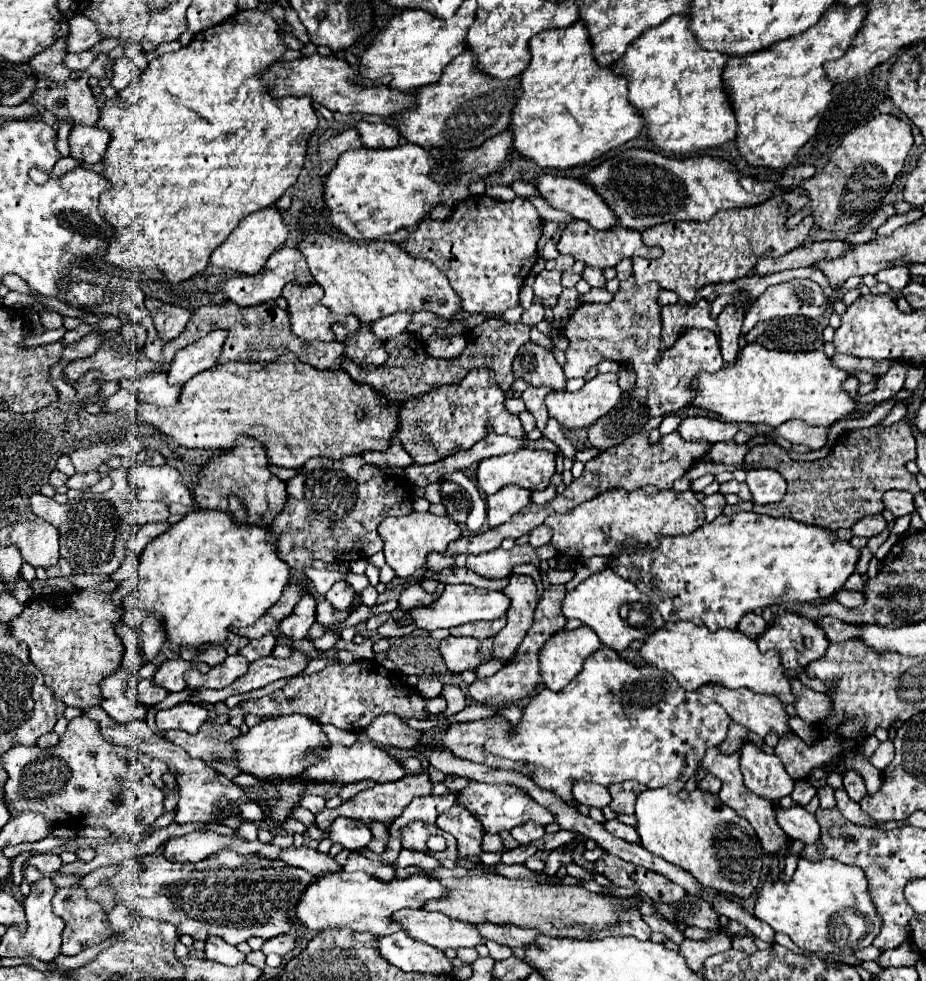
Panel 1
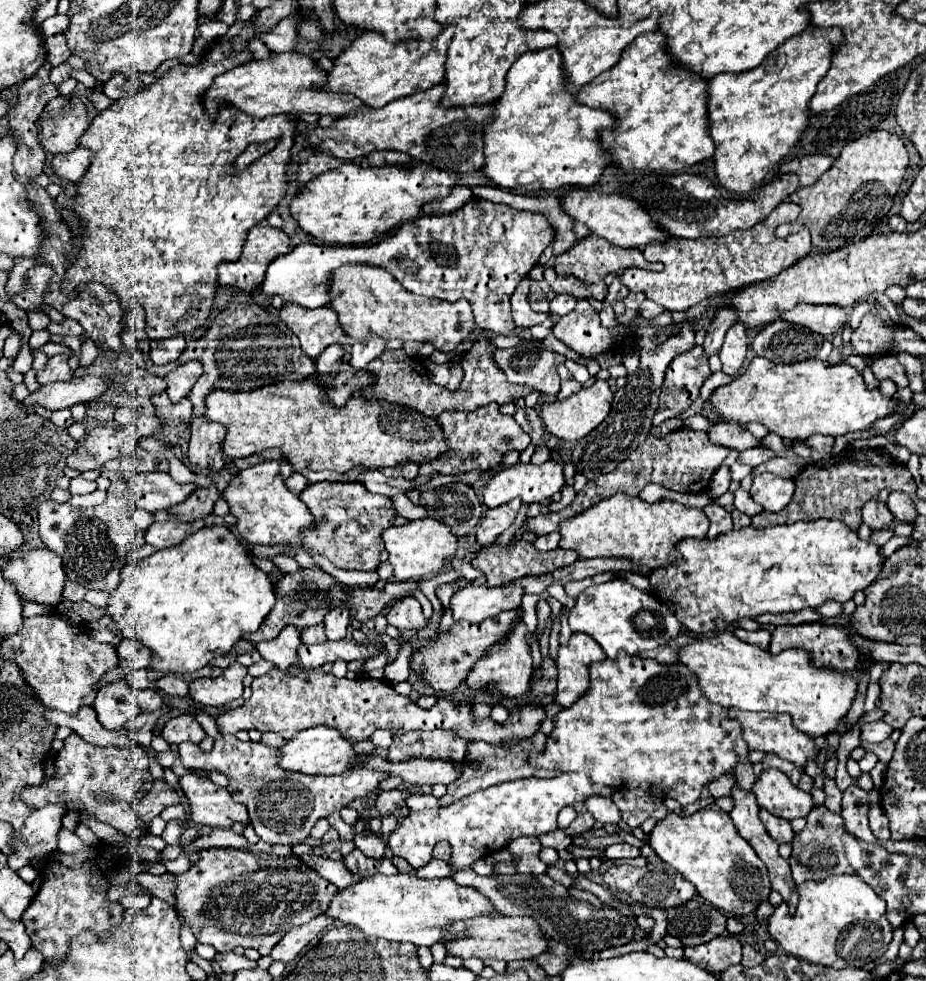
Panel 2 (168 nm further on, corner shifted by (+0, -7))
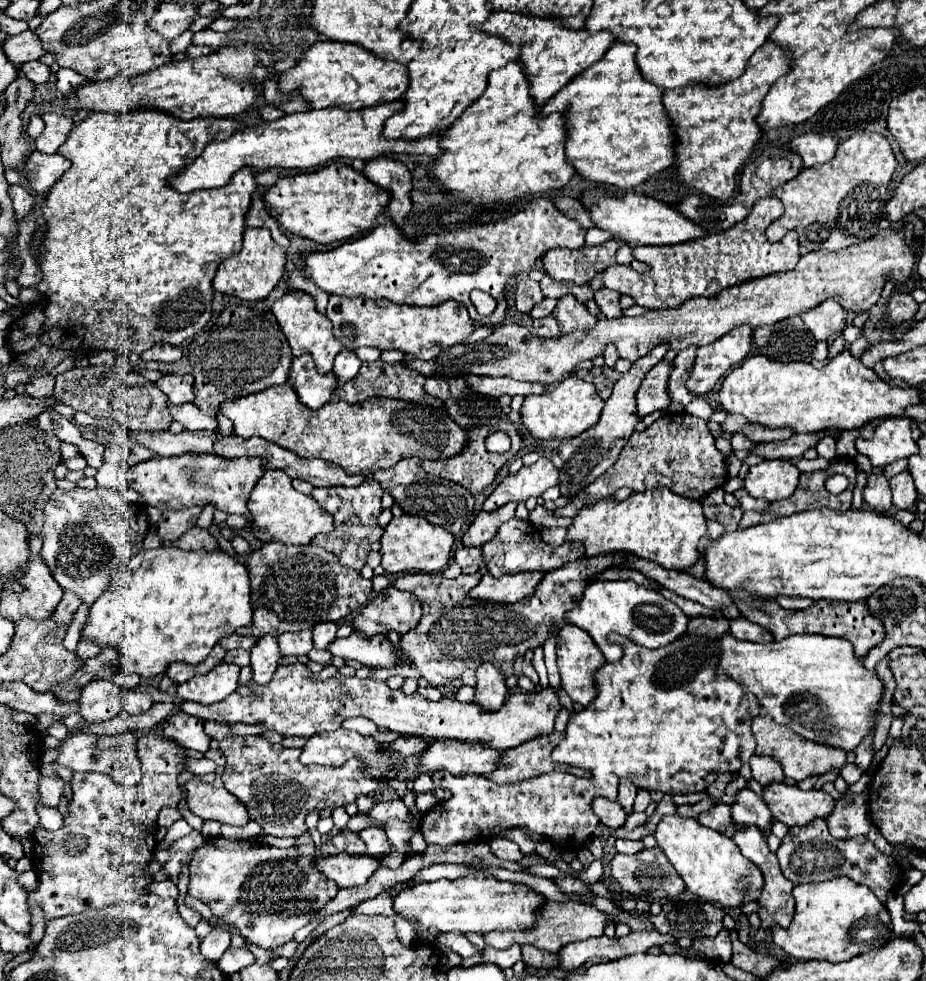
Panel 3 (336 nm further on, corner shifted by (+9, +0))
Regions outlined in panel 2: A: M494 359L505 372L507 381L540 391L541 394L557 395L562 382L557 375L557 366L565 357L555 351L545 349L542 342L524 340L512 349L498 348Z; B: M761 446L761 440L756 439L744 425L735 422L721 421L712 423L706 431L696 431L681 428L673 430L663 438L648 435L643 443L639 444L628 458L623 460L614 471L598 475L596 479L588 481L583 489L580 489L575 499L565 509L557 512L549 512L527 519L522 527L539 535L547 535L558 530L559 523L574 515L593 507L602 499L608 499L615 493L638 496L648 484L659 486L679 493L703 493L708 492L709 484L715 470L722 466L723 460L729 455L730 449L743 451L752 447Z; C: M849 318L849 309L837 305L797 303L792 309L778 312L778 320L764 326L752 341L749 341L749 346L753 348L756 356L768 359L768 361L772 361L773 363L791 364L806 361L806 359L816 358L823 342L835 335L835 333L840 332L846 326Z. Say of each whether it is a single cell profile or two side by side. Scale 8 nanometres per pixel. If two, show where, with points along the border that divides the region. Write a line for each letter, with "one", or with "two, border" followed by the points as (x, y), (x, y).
A: one
B: two, border (706, 431), (707, 437), (712, 442), (726, 446), (729, 449)
C: two, border (778, 320), (798, 323), (827, 337)

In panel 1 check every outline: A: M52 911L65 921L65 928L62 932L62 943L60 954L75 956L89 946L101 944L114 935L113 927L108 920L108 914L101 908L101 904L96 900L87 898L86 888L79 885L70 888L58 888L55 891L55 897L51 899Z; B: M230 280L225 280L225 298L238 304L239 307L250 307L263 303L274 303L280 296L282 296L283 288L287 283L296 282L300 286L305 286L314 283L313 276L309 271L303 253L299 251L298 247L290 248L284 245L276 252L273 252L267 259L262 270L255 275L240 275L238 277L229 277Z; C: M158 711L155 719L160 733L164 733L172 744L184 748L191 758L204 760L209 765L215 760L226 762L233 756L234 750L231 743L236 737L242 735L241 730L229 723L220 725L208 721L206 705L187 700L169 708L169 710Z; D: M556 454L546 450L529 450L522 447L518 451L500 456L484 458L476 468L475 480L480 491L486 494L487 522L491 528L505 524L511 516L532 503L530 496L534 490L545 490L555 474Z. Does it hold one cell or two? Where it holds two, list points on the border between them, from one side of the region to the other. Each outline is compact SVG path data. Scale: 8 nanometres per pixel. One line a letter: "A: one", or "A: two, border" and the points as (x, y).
A: one
B: one
C: two, border (207, 721), (195, 733), (183, 730), (163, 732)
D: two, border (531, 491), (524, 487), (510, 484), (486, 496)

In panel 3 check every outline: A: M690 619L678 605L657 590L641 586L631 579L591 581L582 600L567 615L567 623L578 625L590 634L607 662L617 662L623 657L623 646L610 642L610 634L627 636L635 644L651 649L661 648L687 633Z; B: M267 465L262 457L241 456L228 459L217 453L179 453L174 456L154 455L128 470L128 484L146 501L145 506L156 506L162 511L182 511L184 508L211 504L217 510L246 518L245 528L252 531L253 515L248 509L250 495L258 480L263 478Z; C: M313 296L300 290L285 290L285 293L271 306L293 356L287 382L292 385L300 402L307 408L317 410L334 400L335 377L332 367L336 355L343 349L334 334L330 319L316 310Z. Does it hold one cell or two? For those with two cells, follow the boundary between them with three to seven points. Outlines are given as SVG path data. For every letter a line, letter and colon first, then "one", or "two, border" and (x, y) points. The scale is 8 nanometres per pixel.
A: one
B: one
C: two, border (293, 357), (306, 354), (320, 373), (331, 371)

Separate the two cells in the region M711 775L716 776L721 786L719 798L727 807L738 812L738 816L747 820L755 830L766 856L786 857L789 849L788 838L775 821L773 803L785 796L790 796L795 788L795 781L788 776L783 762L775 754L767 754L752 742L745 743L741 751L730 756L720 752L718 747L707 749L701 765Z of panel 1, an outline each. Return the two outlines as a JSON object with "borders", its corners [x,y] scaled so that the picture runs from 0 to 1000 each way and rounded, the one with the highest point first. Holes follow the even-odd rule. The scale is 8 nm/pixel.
{"borders":[[[[812,756],[805,757],[798,768],[803,799],[811,807],[833,819],[856,808],[859,796],[840,771],[826,768]]],[[[775,761],[767,762],[763,764],[756,781],[762,783],[768,790],[776,794],[780,800],[775,808],[778,815],[785,823],[797,828],[797,832],[807,836],[808,840],[811,840],[811,843],[815,846],[815,851],[820,853],[825,871],[827,873],[839,873],[842,877],[846,877],[852,865],[850,851],[848,851],[848,848],[846,848],[839,837],[837,837],[835,819],[817,811],[805,801],[799,782],[799,768],[797,767],[786,771],[778,767]]]]}

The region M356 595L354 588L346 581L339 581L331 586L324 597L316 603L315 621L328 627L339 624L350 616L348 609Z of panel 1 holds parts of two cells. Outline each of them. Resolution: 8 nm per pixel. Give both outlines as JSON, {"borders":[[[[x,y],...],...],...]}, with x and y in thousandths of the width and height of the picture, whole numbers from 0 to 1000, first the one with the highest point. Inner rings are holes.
{"borders":[[[[366,592],[360,595],[348,610],[353,612],[361,622],[376,623],[383,607],[384,603],[378,595],[374,592]]],[[[344,610],[341,615],[340,633],[347,638],[354,639],[361,636],[366,636],[378,628],[376,623],[361,622],[357,616],[353,615],[350,610]]]]}

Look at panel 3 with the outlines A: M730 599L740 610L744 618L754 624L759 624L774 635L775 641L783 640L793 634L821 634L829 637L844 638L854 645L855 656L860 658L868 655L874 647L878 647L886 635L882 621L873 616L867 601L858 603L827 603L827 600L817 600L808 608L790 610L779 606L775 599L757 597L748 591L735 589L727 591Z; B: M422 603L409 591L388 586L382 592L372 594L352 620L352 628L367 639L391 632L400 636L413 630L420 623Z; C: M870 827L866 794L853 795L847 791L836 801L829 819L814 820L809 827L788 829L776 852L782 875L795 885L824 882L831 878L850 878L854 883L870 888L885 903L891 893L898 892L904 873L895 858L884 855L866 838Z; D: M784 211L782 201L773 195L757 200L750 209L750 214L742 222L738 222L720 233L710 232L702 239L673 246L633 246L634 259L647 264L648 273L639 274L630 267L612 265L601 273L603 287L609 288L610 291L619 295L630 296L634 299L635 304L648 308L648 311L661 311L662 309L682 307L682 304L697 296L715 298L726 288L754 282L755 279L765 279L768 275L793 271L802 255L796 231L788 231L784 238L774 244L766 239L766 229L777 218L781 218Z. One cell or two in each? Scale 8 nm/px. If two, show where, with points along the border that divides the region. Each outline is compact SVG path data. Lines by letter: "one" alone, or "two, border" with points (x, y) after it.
A: one
B: one
C: two, border (826, 819), (827, 830), (835, 839), (855, 838), (860, 835), (865, 837)
D: one

